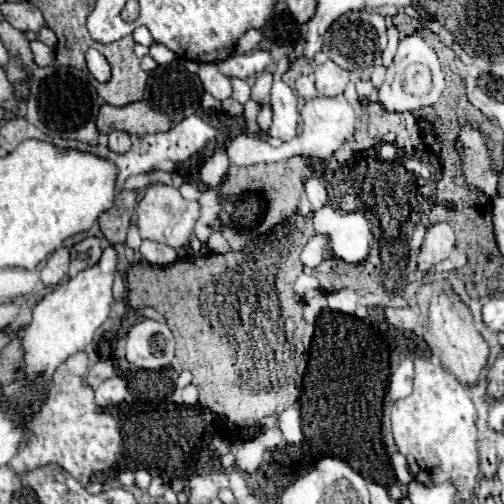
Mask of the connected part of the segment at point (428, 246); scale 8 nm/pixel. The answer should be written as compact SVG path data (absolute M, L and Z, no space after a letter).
M434 224L424 236L424 244L420 248L416 266L422 272L430 272L436 262L450 256L454 250L454 230L448 224Z

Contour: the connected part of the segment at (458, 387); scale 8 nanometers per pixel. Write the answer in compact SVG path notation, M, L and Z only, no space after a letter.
M424 358L414 360L414 390L408 398L392 406L392 434L396 452L408 460L414 480L424 486L452 482L456 486L454 502L472 498L478 478L478 428L476 408L462 384L448 376L440 364Z

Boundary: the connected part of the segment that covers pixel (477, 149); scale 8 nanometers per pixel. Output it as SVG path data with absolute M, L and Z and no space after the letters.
M464 128L460 142L464 144L462 168L468 180L468 186L486 192L490 198L496 196L498 170L492 168L490 154L484 144L484 136L476 128Z

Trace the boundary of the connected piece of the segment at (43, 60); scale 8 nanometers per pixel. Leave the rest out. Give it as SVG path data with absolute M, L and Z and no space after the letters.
M32 40L32 56L38 66L50 66L54 60L54 52L38 40Z

